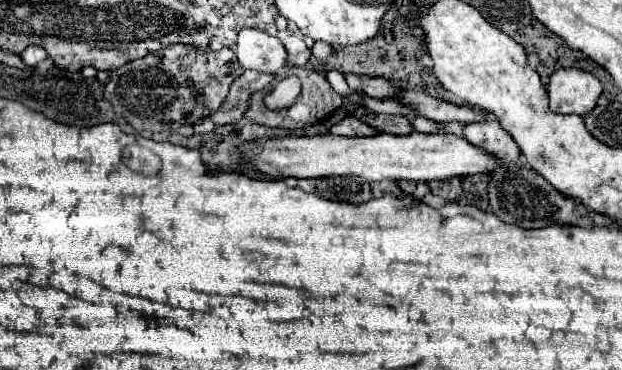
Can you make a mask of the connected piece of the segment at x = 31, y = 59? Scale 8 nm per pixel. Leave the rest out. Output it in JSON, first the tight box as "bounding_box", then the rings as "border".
{"bounding_box":[22,45,46,65],"border":[[[28,45],[28,49],[22,53],[22,59],[26,61],[26,65],[36,65],[38,61],[46,59],[46,51],[40,45]]]}

